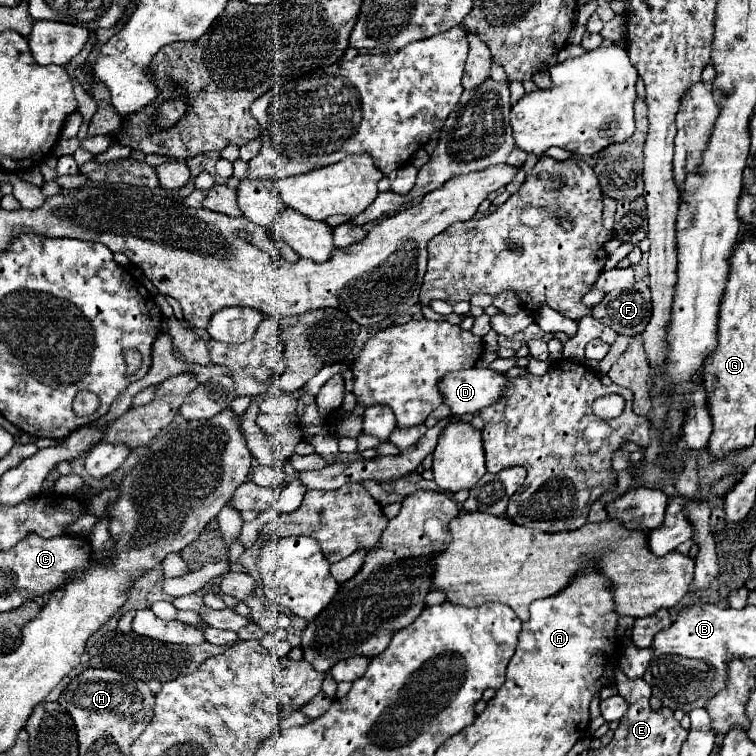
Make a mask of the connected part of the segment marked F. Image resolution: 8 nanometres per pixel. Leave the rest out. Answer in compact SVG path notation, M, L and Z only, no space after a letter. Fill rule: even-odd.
M635 282L631 290L615 290L609 292L601 304L593 308L593 318L603 322L605 326L613 328L617 334L637 336L645 330L649 318L651 318L651 292L645 282Z

